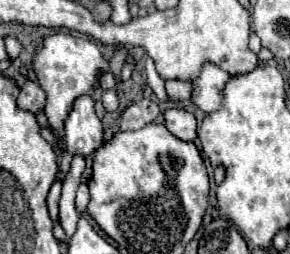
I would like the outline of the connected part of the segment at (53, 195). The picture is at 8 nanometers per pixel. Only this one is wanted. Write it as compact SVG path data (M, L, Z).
M56 183L48 193L48 211L50 211L52 221L58 221L58 199L60 199L60 189L62 189L62 185Z

